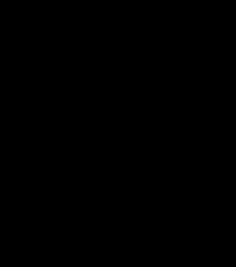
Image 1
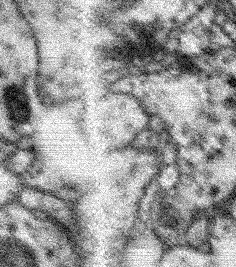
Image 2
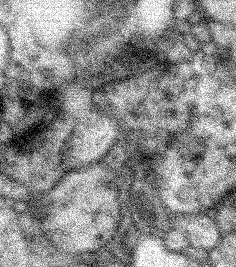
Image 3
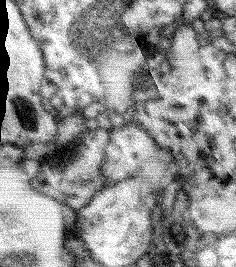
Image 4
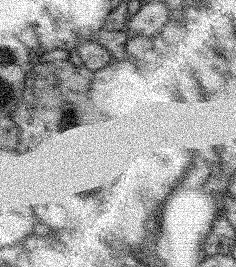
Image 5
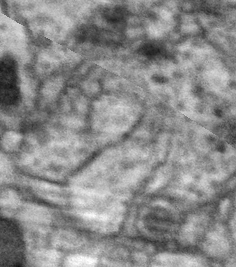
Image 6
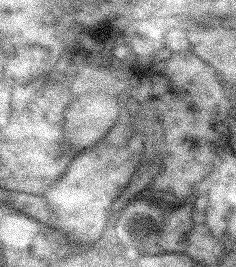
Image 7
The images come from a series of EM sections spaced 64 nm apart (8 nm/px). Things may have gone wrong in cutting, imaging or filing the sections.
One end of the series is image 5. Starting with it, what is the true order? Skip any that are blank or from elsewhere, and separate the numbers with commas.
5, 7, 6, 2, 4, 3

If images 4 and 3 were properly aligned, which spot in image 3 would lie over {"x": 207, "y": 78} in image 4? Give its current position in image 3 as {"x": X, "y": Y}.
{"x": 197, "y": 82}

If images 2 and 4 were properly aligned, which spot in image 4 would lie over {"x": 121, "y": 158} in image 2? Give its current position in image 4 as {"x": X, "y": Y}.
{"x": 136, "y": 183}

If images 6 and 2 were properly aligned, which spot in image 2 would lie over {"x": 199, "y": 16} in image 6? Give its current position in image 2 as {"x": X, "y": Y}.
{"x": 231, "y": 29}

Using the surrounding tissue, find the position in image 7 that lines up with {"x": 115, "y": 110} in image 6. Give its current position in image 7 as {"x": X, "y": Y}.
{"x": 87, "y": 117}

